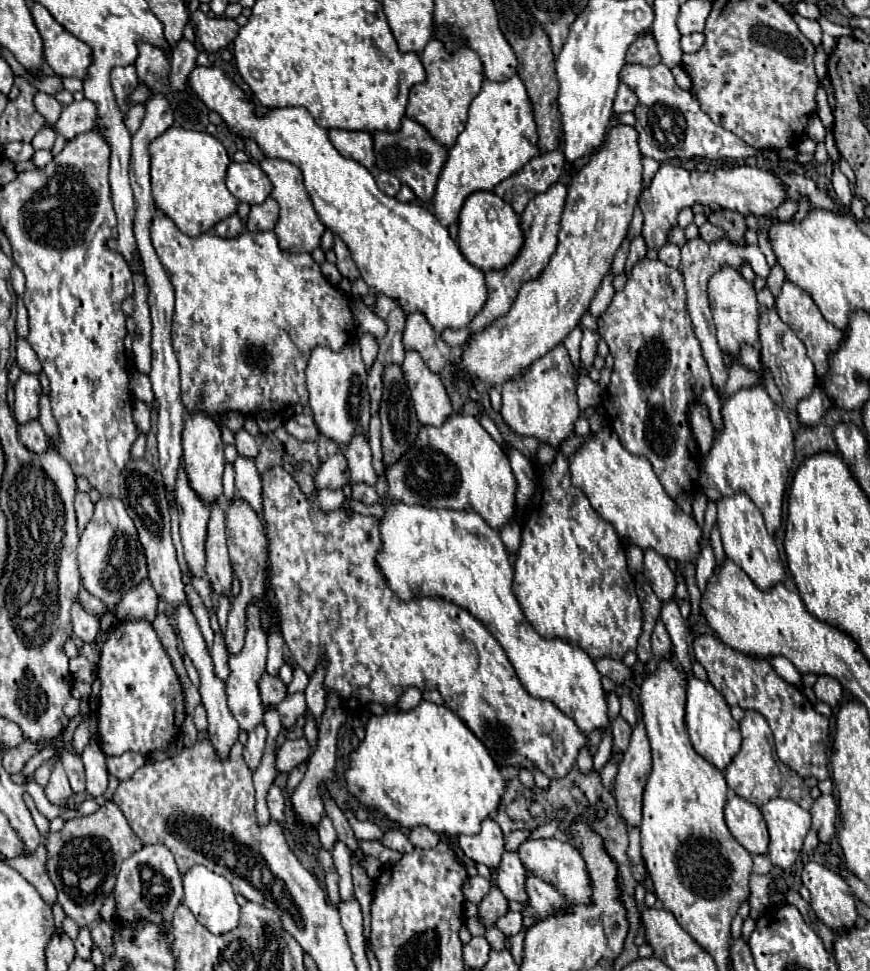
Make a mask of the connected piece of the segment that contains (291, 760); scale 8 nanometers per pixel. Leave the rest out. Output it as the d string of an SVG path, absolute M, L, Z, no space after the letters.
M307 738L287 740L287 742L277 750L277 770L287 774L287 772L291 772L293 768L297 768L301 762L307 762L311 754L313 754L313 748L309 746Z

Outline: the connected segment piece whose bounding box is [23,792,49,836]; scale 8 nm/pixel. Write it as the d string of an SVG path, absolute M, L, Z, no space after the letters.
M25 792L23 794L23 798L25 798L25 804L27 804L27 808L29 808L29 812L31 812L31 816L33 816L33 820L35 820L35 826L37 826L37 830L45 836L47 832L49 832L49 820L37 810L37 806L35 806L35 802L33 802L33 798Z

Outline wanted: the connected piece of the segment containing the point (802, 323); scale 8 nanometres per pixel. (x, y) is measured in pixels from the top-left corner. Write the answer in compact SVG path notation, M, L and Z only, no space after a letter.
M785 282L785 284L783 284L783 290L781 290L781 294L777 296L777 300L775 300L775 310L777 310L779 318L781 318L787 326L791 326L791 330L803 340L803 344L805 344L805 348L807 348L807 356L809 356L811 362L815 364L817 376L823 378L823 376L827 374L827 356L829 356L831 350L835 350L835 348L839 346L839 342L841 342L841 338L843 338L843 332L841 332L839 328L831 326L831 324L821 316L819 308L817 308L815 302L811 300L811 296L809 296L805 290L801 290L799 286L791 284L791 282Z

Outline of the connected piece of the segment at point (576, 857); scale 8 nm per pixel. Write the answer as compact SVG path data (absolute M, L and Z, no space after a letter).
M559 838L525 840L519 846L519 856L521 856L525 868L529 868L539 878L553 884L565 896L567 902L573 902L573 904L587 904L589 902L591 882L589 882L589 874L585 870L585 862L583 862L579 850L573 844L569 844L567 840L559 840Z

